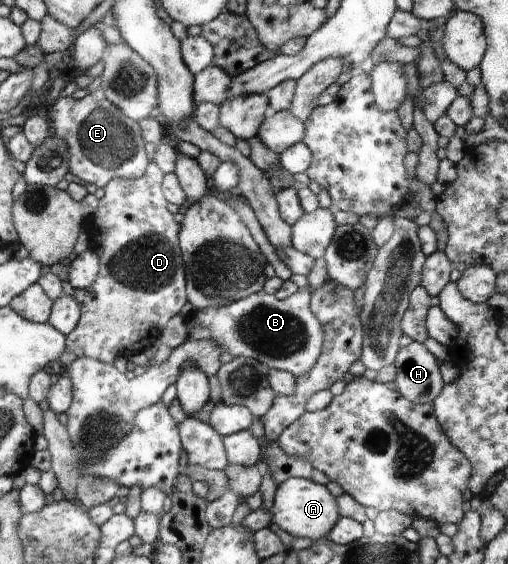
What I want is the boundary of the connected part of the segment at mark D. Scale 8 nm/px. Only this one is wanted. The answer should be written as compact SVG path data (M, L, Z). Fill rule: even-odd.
M152 162L141 178L116 178L104 187L105 194L100 198L93 216L97 231L91 234L90 244L90 248L100 257L100 274L91 287L73 292L81 314L78 326L65 338L64 352L59 358L63 366L69 368L80 357L113 364L115 356L121 356L121 352L141 352L147 346L155 345L167 320L179 313L188 302L185 268L178 243L182 222L173 215L173 204L169 204L163 192L165 175L165 171Z

